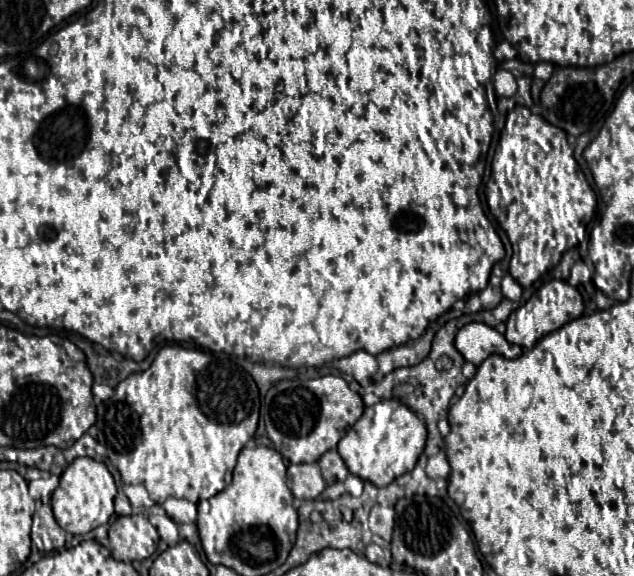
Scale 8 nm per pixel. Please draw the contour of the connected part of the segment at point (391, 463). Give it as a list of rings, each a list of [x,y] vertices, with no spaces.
[[[382,399],[364,409],[364,415],[340,439],[338,453],[350,473],[374,483],[376,487],[384,487],[406,471],[412,471],[424,447],[426,425],[416,417],[416,413],[412,413],[412,409],[408,409],[408,405],[404,405],[402,401]]]

